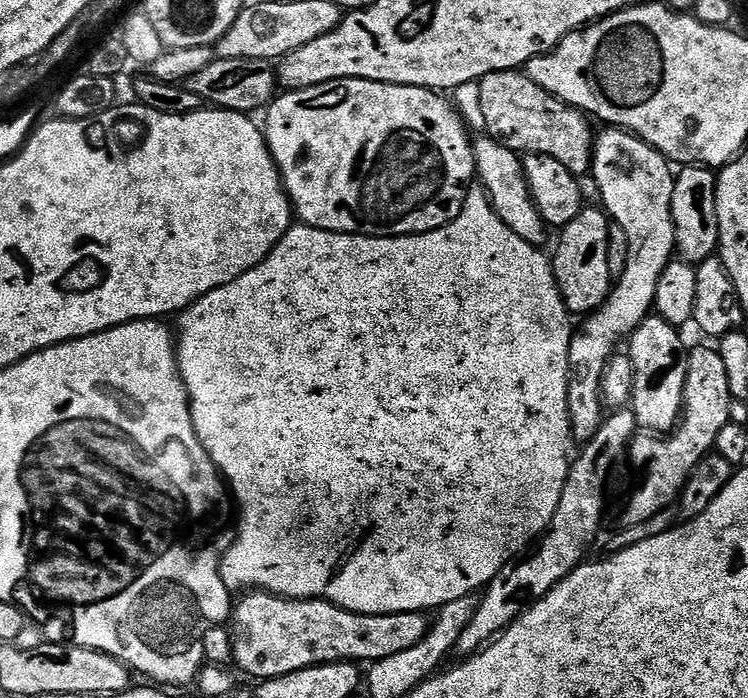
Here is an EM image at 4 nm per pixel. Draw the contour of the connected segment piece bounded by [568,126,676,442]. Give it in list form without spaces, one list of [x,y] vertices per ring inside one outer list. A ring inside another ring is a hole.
[[[611,126],[603,130],[605,132],[601,136],[599,133],[594,140],[590,174],[598,182],[599,203],[603,211],[615,223],[620,224],[622,230],[626,230],[626,242],[630,242],[630,258],[626,258],[626,270],[622,270],[615,281],[607,300],[583,321],[584,329],[581,332],[579,329],[572,338],[568,359],[568,420],[572,423],[573,437],[577,441],[580,439],[580,442],[591,440],[606,415],[606,409],[600,402],[600,383],[609,360],[617,351],[616,343],[620,339],[623,341],[631,337],[633,330],[653,311],[658,294],[658,278],[676,252],[676,223],[672,220],[672,195],[676,185],[673,165],[657,148],[650,146],[633,132]]]

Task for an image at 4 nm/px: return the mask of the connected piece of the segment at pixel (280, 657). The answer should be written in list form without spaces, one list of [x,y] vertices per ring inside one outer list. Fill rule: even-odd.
[[[248,590],[241,596],[244,597],[235,601],[230,617],[232,659],[241,673],[244,671],[246,675],[253,676],[256,682],[282,678],[286,674],[316,668],[320,664],[363,662],[371,666],[377,660],[393,657],[402,650],[409,650],[410,646],[417,646],[430,625],[429,617],[422,612],[358,614],[339,608],[328,600],[287,600],[285,596],[275,596],[259,590]]]

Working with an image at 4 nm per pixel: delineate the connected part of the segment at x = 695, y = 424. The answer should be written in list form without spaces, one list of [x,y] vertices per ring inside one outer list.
[[[693,347],[688,353],[684,410],[680,423],[671,434],[663,438],[652,434],[637,435],[627,449],[627,463],[632,463],[640,471],[641,480],[620,516],[621,529],[639,529],[642,522],[654,518],[654,514],[673,507],[679,501],[680,493],[694,466],[698,466],[698,462],[715,449],[718,434],[730,422],[732,401],[730,382],[726,379],[726,366],[722,362],[720,351],[715,347]]]

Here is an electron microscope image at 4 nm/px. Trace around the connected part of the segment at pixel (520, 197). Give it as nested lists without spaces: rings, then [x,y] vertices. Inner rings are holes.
[[[480,134],[480,137],[472,140],[472,153],[476,163],[475,179],[488,191],[488,197],[498,218],[502,218],[502,222],[506,222],[506,226],[510,226],[510,230],[514,230],[514,234],[522,238],[522,242],[543,245],[542,242],[547,238],[548,232],[550,233],[550,228],[545,224],[530,194],[530,186],[524,177],[523,159],[514,150],[502,146],[487,134]]]

